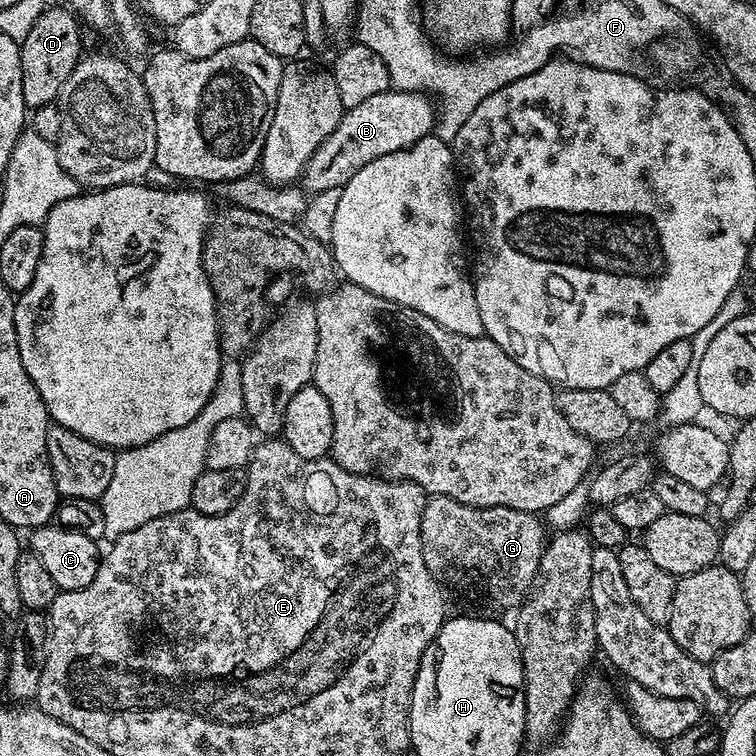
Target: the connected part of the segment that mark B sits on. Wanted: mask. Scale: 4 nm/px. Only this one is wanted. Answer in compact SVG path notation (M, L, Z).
M388 89L366 98L361 105L345 111L338 127L322 142L322 146L307 160L300 184L311 193L343 188L346 182L383 154L410 148L435 129L436 108L433 101L421 92Z

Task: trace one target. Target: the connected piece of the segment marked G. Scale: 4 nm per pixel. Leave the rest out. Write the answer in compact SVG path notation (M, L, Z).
M432 496L422 510L422 558L426 558L430 574L441 585L485 592L494 603L515 609L535 585L546 547L544 530L545 525L535 512L506 506L475 508L454 502L454 498Z

